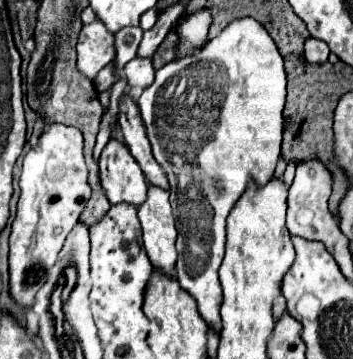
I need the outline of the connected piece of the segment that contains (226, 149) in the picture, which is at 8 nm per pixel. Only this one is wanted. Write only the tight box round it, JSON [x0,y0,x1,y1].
[138,16,286,330]

